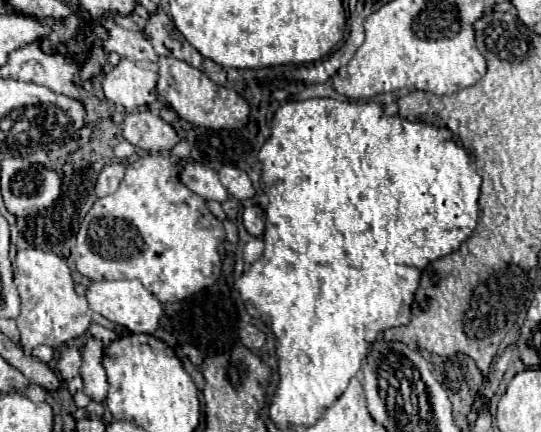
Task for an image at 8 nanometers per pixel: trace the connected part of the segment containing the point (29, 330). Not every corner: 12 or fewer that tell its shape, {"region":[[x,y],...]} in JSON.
{"region":[[40,247],[18,251],[20,345],[62,347],[92,323],[68,265]]}

